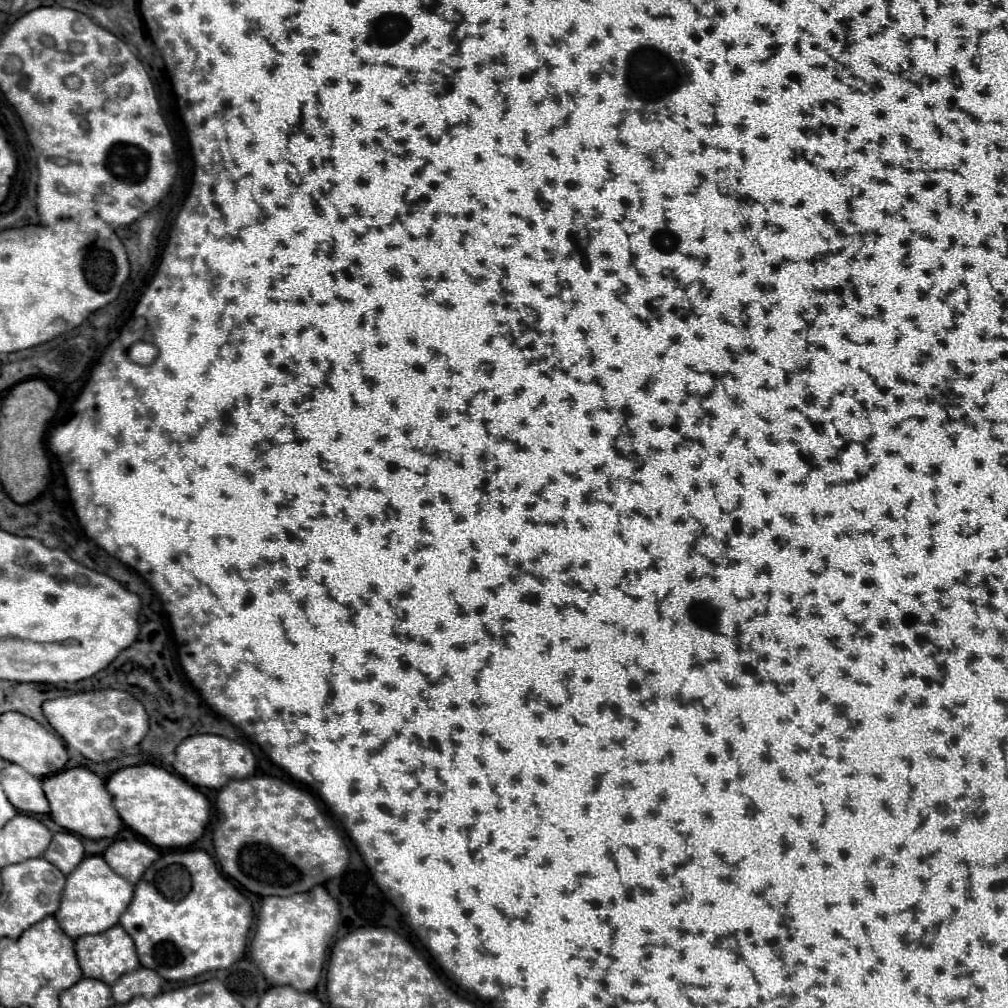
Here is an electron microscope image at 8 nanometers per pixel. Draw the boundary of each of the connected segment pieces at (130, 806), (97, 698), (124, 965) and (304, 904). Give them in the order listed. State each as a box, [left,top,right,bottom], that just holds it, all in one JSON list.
[[107,763,209,849],[43,689,149,763],[75,925,139,985],[251,885,341,991]]

